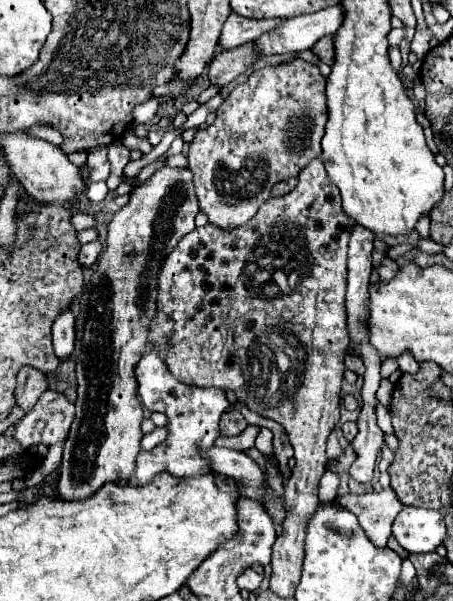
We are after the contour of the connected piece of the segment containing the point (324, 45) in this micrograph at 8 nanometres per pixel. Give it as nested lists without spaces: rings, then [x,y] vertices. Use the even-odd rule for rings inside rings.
[[[324,36],[322,40],[318,40],[314,44],[312,52],[316,52],[322,62],[326,62],[328,66],[332,66],[334,64],[334,38],[332,36]]]

